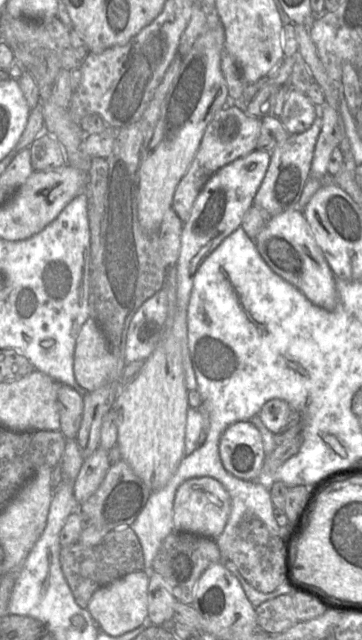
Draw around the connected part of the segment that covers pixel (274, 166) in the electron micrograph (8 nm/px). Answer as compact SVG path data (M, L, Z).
M317 117L304 132L290 134L272 152L265 177L254 197L253 206L260 208L268 216L280 214L289 209L296 209L304 186L311 177L311 164L315 145L322 128L322 119Z

